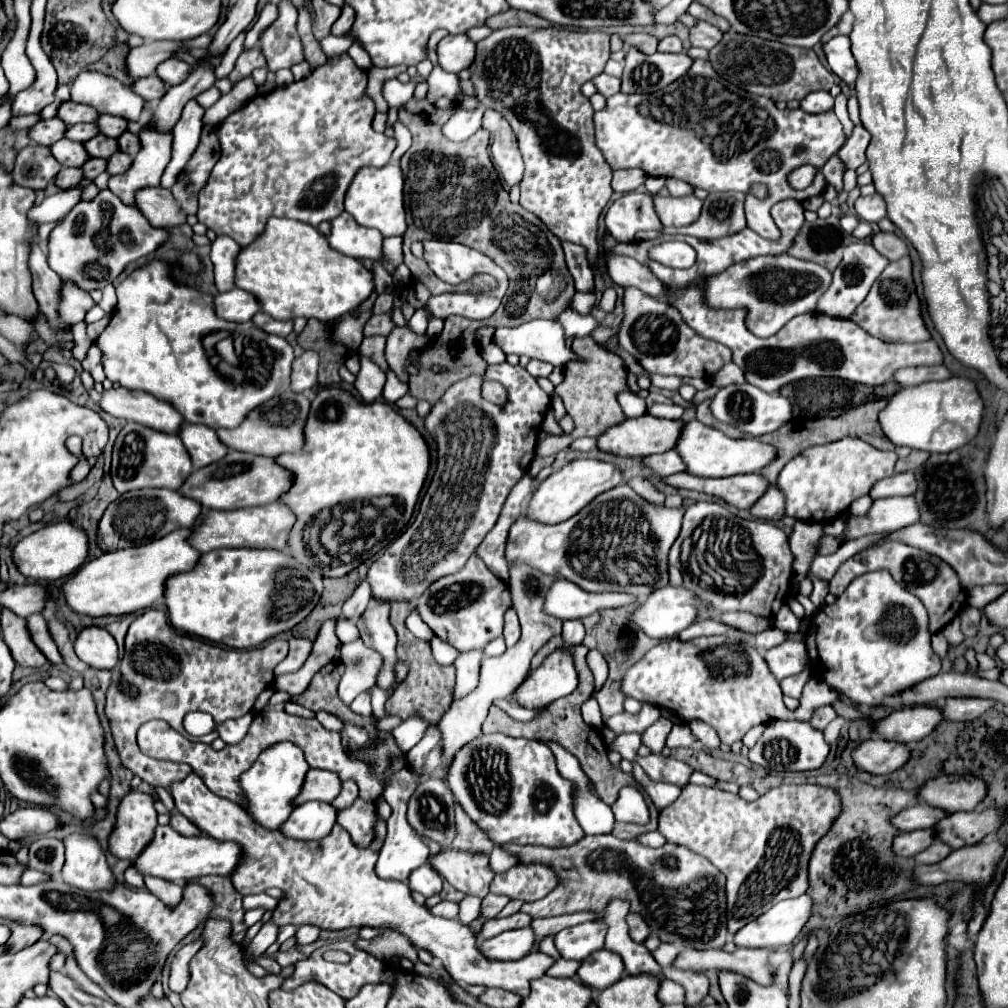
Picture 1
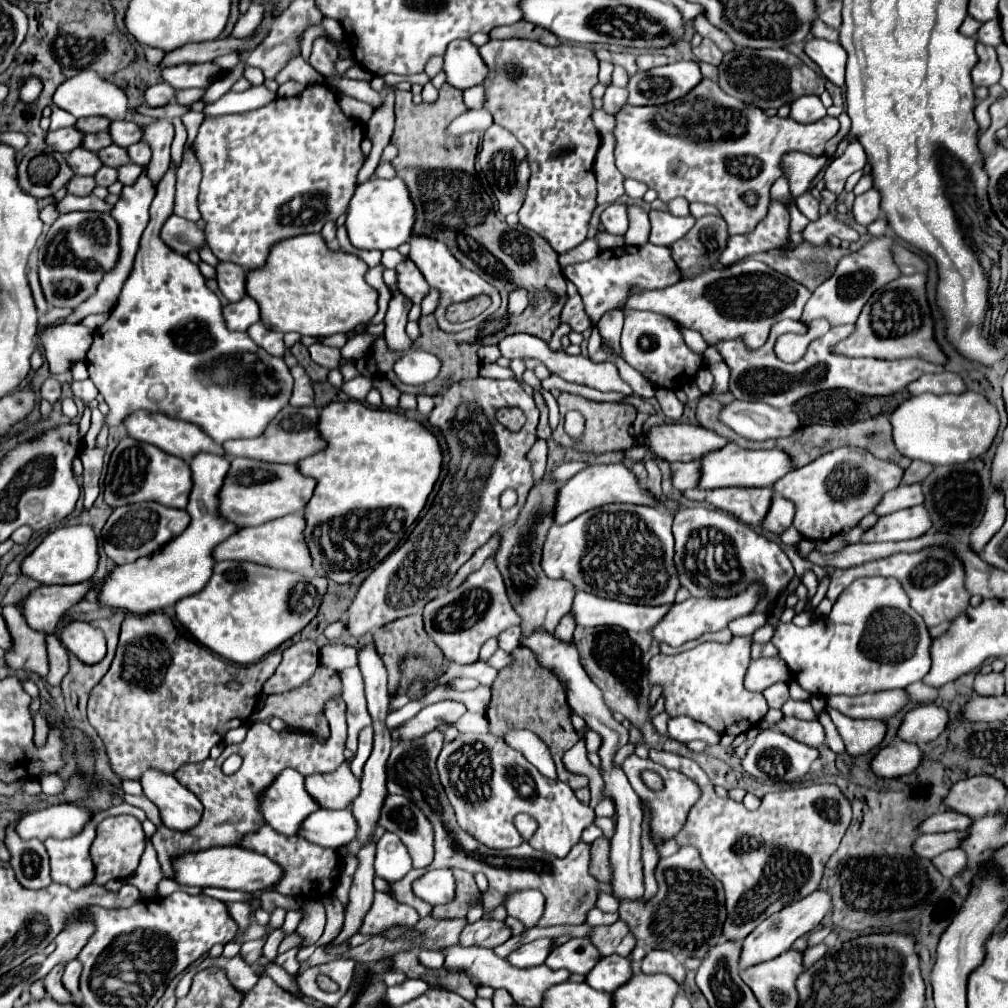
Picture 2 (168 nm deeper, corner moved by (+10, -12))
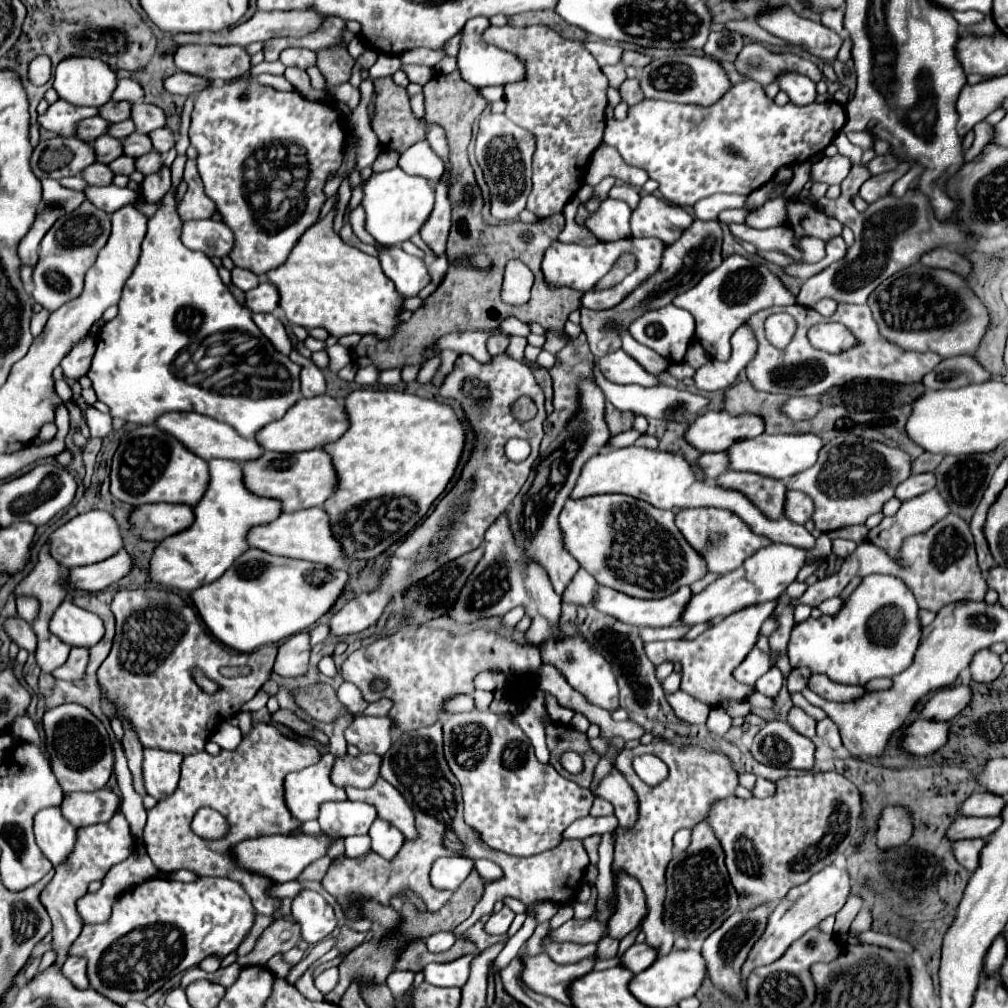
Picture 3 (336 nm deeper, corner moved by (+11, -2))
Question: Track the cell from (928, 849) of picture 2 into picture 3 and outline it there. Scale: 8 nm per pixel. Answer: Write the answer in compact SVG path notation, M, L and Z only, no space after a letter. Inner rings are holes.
M957 817L955 823L951 825L951 831L947 837L951 841L959 839L971 839L971 837L989 837L995 829L999 829L1003 823L1001 817Z

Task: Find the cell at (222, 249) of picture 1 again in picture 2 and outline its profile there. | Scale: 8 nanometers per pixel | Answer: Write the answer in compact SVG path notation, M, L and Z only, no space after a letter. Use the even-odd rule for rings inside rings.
M218 263L216 265L216 281L218 289L228 301L238 301L246 295L244 291L244 269L236 263Z

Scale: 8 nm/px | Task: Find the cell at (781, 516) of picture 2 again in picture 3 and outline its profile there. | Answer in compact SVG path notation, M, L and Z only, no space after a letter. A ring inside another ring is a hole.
M789 491L787 493L787 511L785 511L785 517L799 523L799 525L805 525L811 515L813 515L813 501L809 495L801 493L801 491Z

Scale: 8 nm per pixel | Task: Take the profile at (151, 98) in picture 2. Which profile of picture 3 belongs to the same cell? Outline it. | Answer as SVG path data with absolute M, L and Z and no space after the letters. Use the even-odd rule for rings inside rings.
M179 71L179 73L175 73L175 75L171 75L171 77L165 79L165 89L169 93L173 93L173 95L185 95L185 97L189 97L189 95L199 93L201 89L207 89L209 83L211 81L205 79L205 77L197 77L197 75Z

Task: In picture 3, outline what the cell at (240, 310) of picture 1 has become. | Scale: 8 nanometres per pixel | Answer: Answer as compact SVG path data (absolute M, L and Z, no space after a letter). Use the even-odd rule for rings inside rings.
M261 279L259 287L251 289L245 293L245 305L253 311L253 313L273 313L279 307L279 291L277 287L267 281Z

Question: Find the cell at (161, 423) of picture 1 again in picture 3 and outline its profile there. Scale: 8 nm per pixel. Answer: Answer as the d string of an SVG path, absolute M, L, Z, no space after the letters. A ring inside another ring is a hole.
M165 413L163 417L159 417L159 421L155 421L155 425L159 429L163 429L165 433L175 435L179 441L183 441L183 445L187 445L187 449L191 449L195 455L199 455L205 461L231 459L231 461L247 463L247 461L259 459L265 453L265 449L257 441L241 437L231 425L221 423L221 421L217 421L213 417L207 417L207 415L199 415L199 413Z

